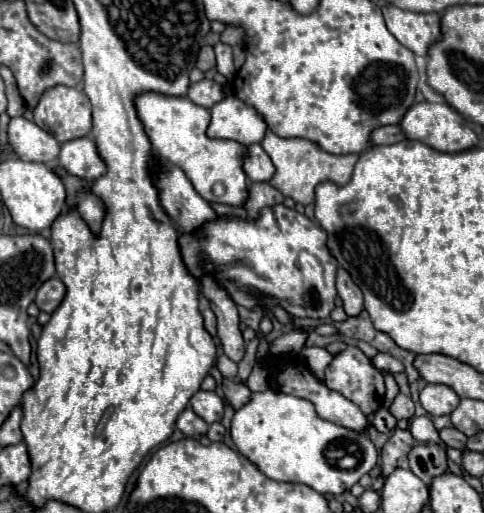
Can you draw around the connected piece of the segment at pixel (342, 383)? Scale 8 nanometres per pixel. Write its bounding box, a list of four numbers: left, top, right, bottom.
[324,346,386,416]

